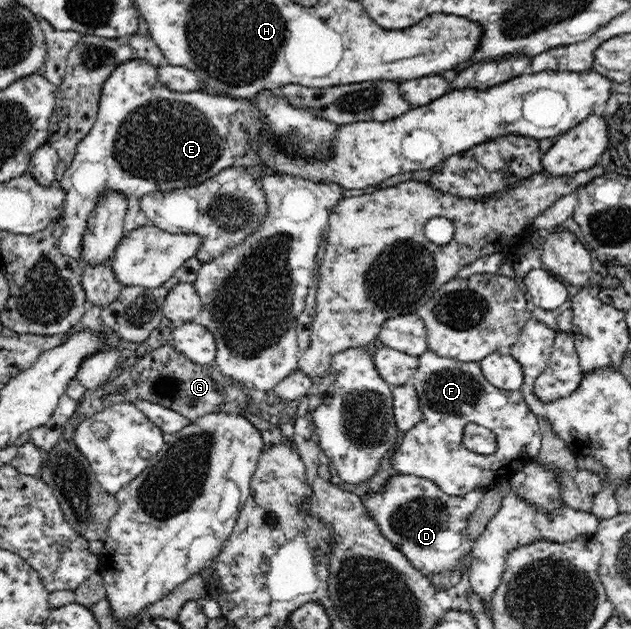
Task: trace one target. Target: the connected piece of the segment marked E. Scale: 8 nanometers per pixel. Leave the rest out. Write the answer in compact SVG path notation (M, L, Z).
M142 59L123 62L113 70L113 76L101 90L98 103L97 121L92 130L77 146L77 154L66 167L59 183L64 187L65 206L61 214L63 233L59 238L62 255L80 258L84 244L84 234L90 214L98 203L99 196L107 189L124 191L125 198L142 198L155 191L171 191L200 185L209 178L216 177L228 168L258 168L267 166L273 172L286 176L318 181L323 184L340 185L347 194L353 191L367 191L384 182L386 178L400 172L414 172L434 168L443 159L459 151L470 150L478 143L490 142L499 135L518 134L528 138L554 138L568 132L594 112L596 106L604 104L610 96L609 76L592 71L589 74L576 71L549 70L540 73L522 74L510 82L488 90L451 90L428 105L411 108L401 117L392 121L362 121L339 125L331 140L327 155L302 155L288 153L284 147L270 137L264 121L265 113L254 103L237 100L224 94L208 95L203 91L174 92L161 84L157 78L159 69Z

